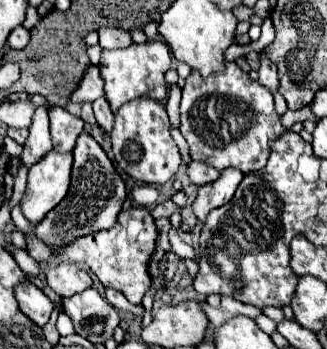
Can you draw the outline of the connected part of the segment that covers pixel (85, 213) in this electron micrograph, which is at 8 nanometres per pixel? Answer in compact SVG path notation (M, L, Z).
M82 133L78 137L72 155L74 155L74 165L72 165L72 183L68 195L34 229L34 235L42 243L46 243L52 249L52 253L58 253L62 245L70 245L70 241L76 241L78 237L114 227L116 217L126 199L126 187L122 177L118 175L112 161L102 151L102 147L88 133Z

